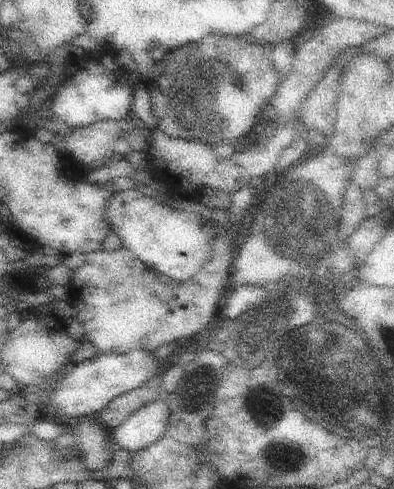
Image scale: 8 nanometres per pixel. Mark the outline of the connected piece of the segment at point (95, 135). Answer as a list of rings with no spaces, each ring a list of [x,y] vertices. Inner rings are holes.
[[[97,121],[88,127],[77,127],[65,136],[65,153],[93,168],[116,158],[113,144],[123,135],[118,121]]]

